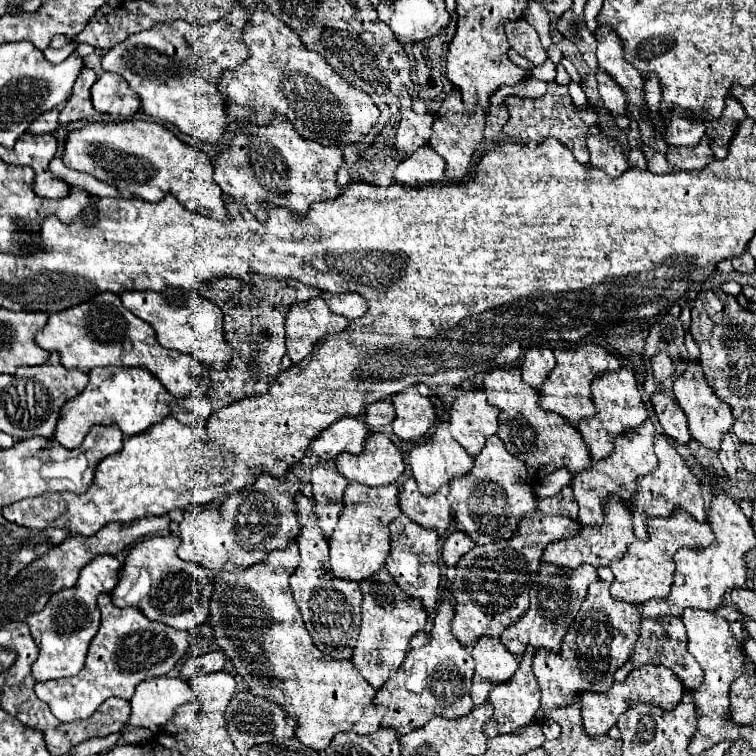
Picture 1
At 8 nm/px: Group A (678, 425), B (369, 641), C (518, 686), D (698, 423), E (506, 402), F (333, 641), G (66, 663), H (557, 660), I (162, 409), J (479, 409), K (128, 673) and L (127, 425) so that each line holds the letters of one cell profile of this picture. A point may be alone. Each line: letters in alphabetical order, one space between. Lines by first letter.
A
B
C
D
E
F
G
H
I L
J
K

